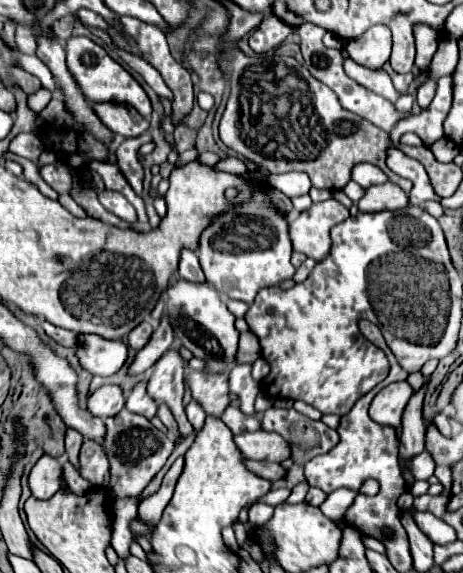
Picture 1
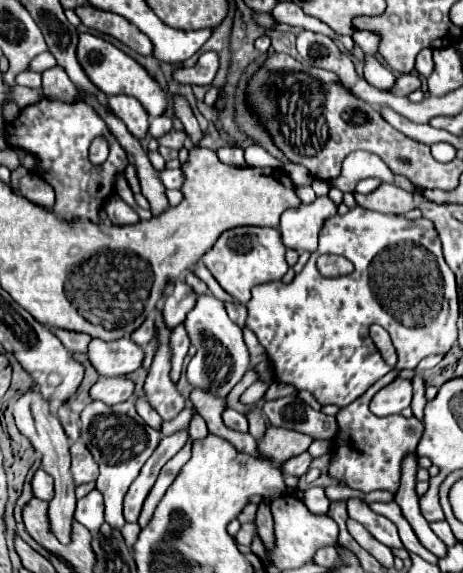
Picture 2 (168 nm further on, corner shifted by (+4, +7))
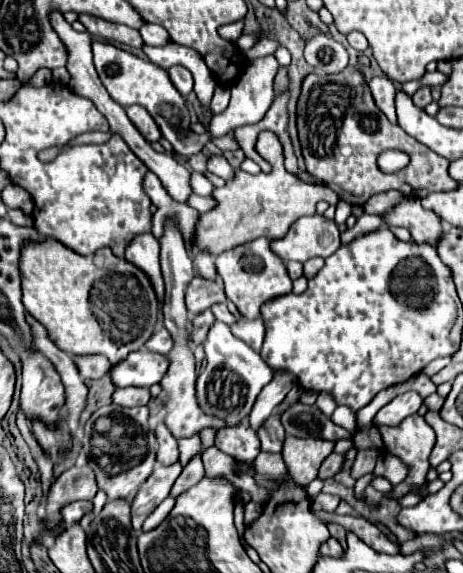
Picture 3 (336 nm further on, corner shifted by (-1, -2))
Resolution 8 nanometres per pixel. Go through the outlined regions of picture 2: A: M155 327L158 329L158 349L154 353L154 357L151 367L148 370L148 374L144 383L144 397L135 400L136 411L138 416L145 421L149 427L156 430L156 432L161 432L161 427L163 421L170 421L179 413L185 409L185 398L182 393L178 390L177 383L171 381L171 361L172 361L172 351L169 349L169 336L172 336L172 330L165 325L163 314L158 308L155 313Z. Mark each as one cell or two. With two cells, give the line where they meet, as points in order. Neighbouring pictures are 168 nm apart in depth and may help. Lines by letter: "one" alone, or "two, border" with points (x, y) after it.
A: two, border (144, 395), (147, 402), (163, 420)

